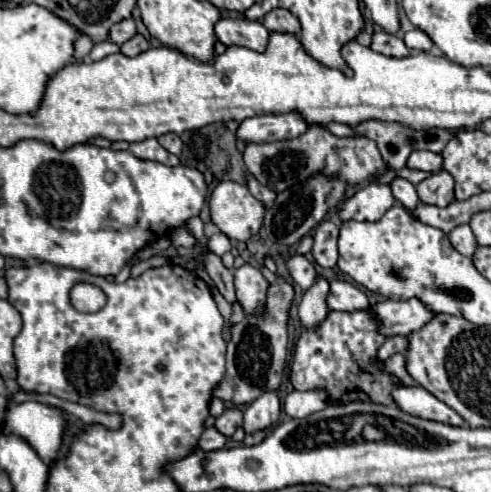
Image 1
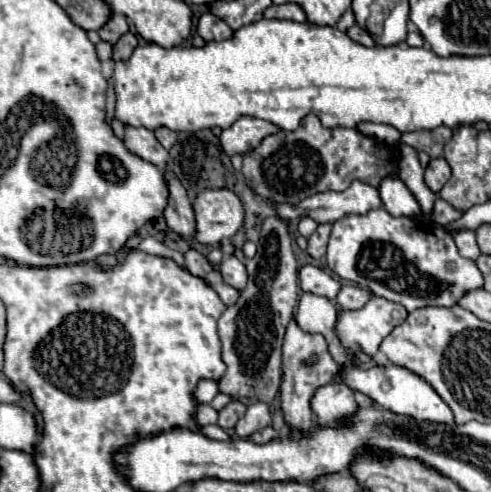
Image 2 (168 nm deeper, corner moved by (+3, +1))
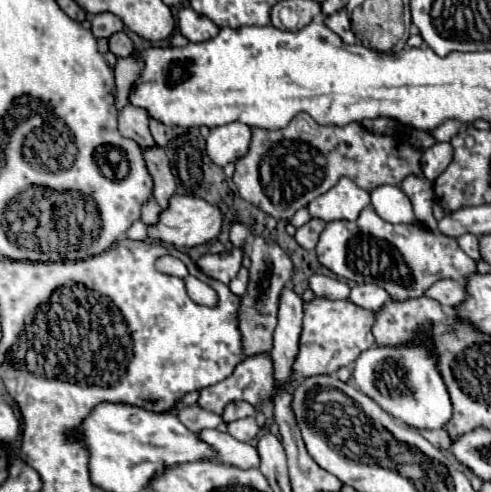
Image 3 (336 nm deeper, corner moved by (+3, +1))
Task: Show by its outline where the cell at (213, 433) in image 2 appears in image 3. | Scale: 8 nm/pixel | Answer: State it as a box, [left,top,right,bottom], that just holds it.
[197,430,261,470]

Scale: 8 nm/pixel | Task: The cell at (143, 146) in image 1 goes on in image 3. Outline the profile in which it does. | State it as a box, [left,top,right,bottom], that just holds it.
[119,104,155,148]

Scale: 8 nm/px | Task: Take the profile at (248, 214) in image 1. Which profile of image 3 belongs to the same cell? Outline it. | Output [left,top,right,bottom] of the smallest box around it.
[147,194,223,248]

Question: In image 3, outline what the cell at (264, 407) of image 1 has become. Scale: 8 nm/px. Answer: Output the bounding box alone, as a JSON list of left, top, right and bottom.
[227,418,259,442]

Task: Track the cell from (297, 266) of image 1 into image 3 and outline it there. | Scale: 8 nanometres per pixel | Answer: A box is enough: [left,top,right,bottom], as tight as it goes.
[309,274,351,300]

